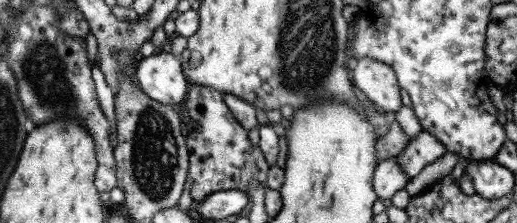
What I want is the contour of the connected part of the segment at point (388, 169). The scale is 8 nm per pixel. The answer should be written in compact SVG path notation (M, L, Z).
M389 157L378 163L374 172L374 189L380 200L387 203L395 192L405 189L408 183L408 176L398 163L397 157Z

